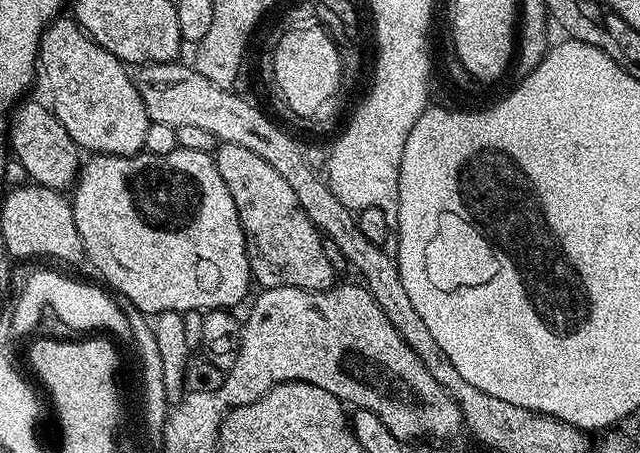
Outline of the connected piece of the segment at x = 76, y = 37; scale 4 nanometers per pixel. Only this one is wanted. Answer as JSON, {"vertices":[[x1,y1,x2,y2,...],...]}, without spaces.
{"vertices":[[58,17,45,27,38,63,51,88,53,114,80,149,107,155,135,155,144,149,150,121,136,81,129,76,128,67,85,33,72,17]]}

